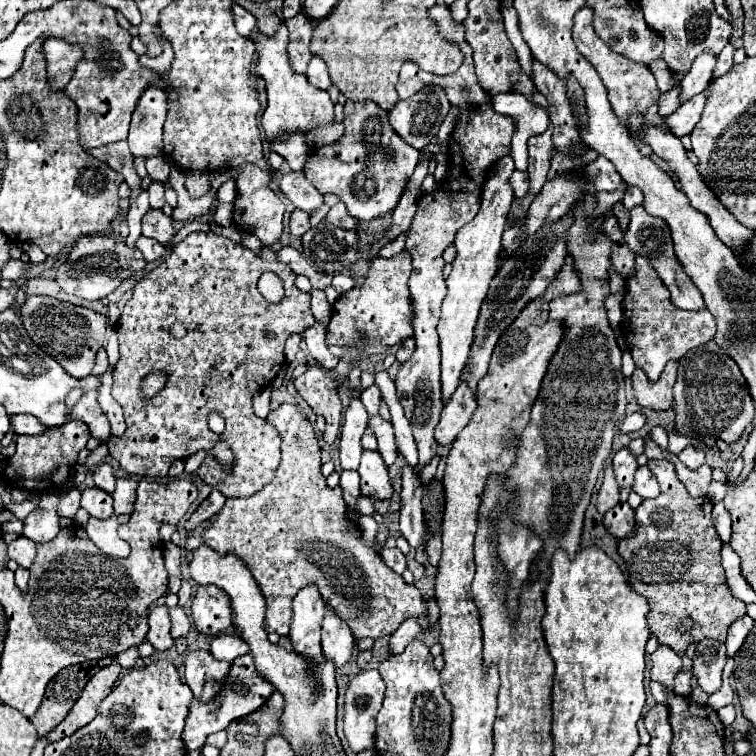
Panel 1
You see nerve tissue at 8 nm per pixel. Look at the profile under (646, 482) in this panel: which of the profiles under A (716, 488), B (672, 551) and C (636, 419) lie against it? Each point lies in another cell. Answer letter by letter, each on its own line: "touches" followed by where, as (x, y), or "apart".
A: apart
B: touches (657, 482)
C: apart

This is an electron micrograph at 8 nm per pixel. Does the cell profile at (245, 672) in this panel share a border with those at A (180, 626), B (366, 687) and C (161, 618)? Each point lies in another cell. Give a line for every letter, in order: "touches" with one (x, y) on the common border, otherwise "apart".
A: apart
B: apart
C: apart

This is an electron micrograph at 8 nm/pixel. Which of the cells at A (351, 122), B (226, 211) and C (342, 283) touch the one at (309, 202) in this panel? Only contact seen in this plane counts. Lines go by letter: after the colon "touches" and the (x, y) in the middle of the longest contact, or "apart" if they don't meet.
A: touches (311, 183)
B: apart
C: apart

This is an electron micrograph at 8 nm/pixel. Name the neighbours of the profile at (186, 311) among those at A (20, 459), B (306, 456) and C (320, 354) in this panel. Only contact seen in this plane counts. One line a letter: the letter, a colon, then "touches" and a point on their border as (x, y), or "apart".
A: apart
B: touches (277, 465)
C: touches (308, 327)

